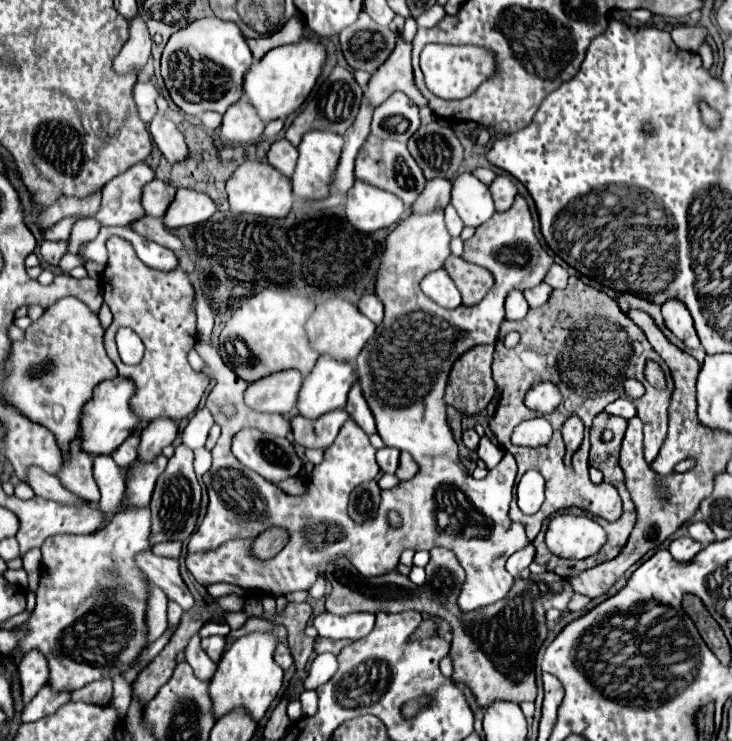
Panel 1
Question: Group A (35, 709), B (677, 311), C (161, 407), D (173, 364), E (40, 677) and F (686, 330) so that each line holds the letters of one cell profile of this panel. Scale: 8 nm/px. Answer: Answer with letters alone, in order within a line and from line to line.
A
B F
C D
E

